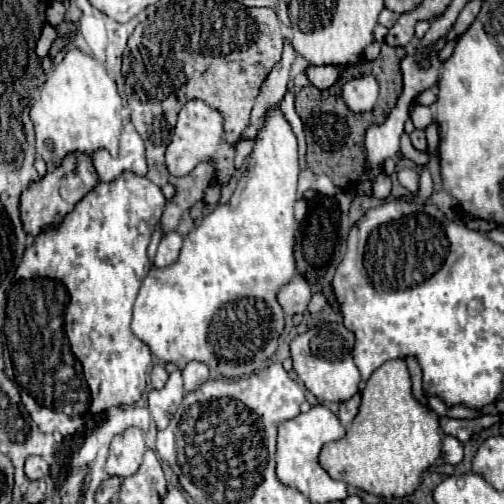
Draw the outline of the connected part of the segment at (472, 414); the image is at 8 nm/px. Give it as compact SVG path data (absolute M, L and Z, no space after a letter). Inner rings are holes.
M451 406L447 410L447 416L449 418L477 418L479 414L475 410L469 410L467 406Z

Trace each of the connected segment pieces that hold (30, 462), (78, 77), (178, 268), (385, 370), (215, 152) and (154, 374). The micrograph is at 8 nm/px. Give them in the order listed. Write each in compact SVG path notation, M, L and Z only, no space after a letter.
M39 456L27 458L27 462L25 462L25 474L27 474L29 480L45 478L49 474L49 464L43 458L39 458Z
M69 50L63 62L53 68L39 100L31 106L31 120L35 126L37 154L45 160L47 170L57 168L73 152L91 154L105 148L111 156L117 156L119 134L123 130L121 96L105 66L79 50Z
M271 110L265 116L261 134L255 138L249 166L239 178L231 200L203 216L203 220L183 236L177 262L165 268L153 266L143 280L133 306L131 332L149 346L157 360L173 362L177 368L185 368L187 362L197 360L217 370L223 378L241 378L261 370L261 364L277 352L279 336L285 330L277 292L295 276L293 244L297 220L293 216L293 204L297 200L297 178L299 160L295 134L281 110Z
M389 360L371 374L361 392L361 408L349 434L321 450L321 466L331 478L353 484L375 496L407 496L421 484L425 470L441 456L437 414L423 408L411 394L405 360Z
M189 100L179 112L179 120L177 120L171 144L167 146L167 152L165 152L167 170L173 176L185 176L199 162L211 162L215 166L217 182L225 186L235 174L233 158L235 158L235 146L225 142L223 138L223 114L217 108L211 108L209 104L205 104L203 100Z
M155 364L153 370L151 370L151 386L159 390L159 388L165 386L167 378L169 378L169 374L165 372L165 366L163 364Z

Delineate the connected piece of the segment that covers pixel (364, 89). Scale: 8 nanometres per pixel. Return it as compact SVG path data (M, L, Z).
M373 75L349 80L343 88L343 100L353 112L367 112L379 96L379 85Z

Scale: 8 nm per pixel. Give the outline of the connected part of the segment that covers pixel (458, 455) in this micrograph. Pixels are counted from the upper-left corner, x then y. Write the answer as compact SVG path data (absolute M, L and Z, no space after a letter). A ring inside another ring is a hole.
M443 436L443 462L459 464L461 460L463 460L463 444L455 436Z

